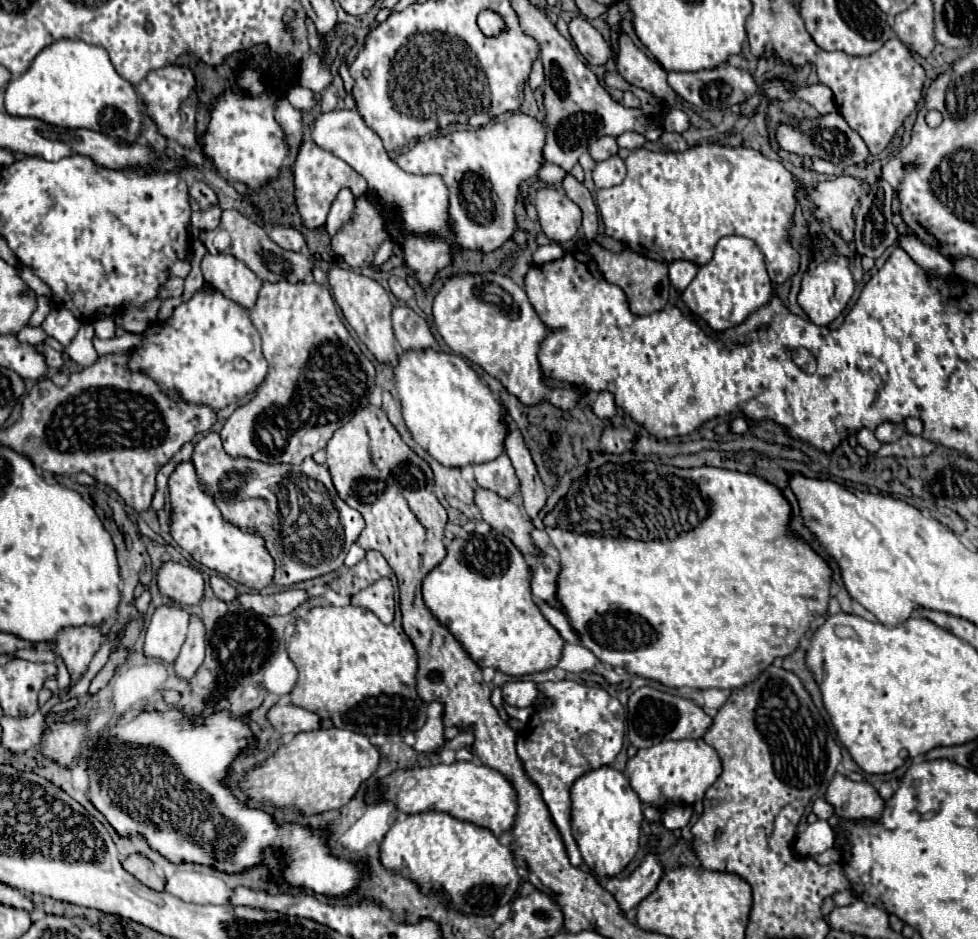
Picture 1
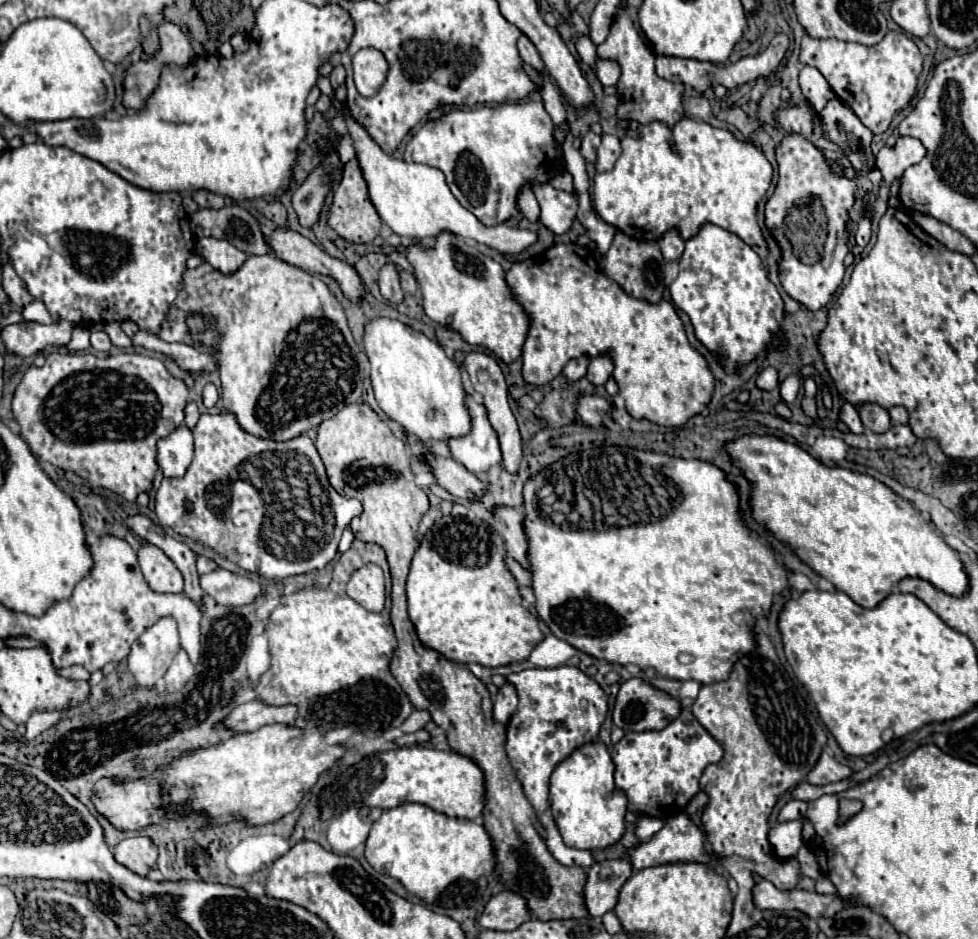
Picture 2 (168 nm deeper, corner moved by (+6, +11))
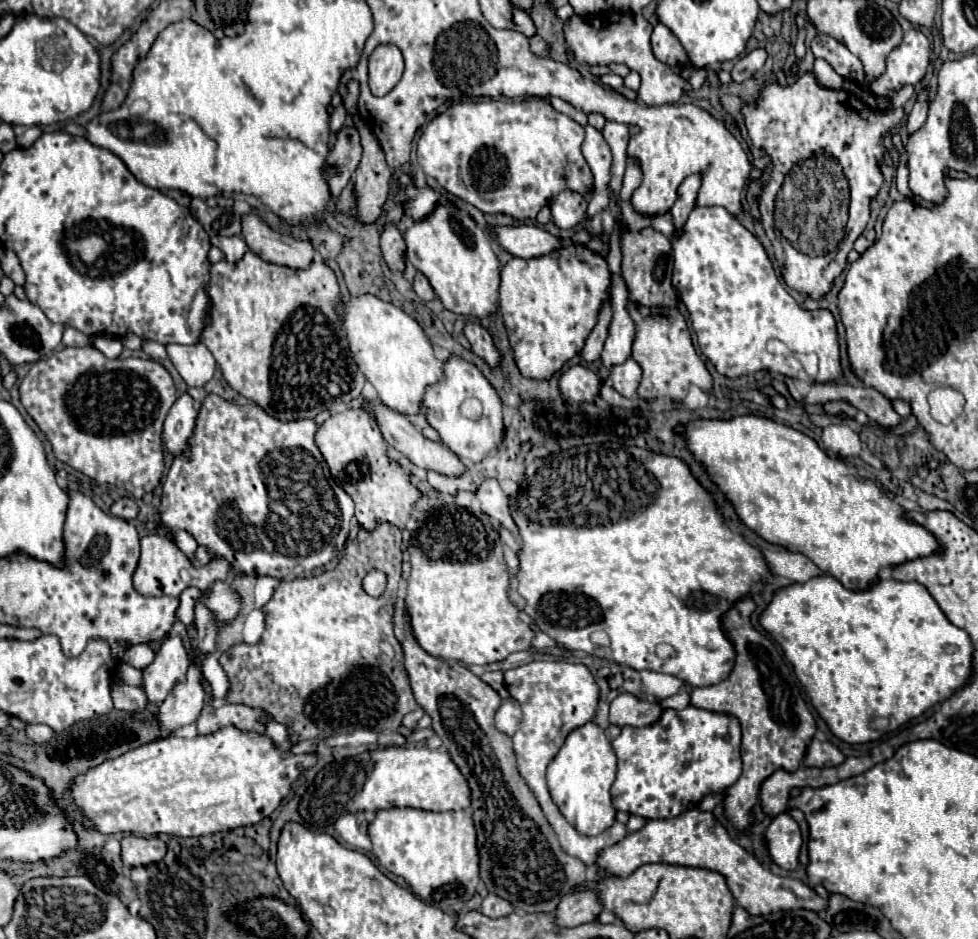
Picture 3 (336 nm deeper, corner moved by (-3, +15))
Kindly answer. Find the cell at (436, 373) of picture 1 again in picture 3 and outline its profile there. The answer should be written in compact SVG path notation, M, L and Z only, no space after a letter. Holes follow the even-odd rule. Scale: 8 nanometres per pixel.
M373 294L351 296L347 302L341 300L341 310L353 360L375 386L381 402L401 414L419 414L419 400L423 400L425 388L443 376L443 362L435 358L423 328L401 308Z

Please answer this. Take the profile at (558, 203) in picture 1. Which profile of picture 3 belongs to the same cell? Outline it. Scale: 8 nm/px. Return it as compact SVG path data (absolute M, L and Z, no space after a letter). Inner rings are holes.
M563 190L551 204L551 216L557 228L571 230L587 218L587 200L573 190Z

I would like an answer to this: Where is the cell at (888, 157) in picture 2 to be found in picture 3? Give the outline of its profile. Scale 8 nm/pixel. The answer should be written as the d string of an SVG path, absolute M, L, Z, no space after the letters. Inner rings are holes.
M923 88L923 90L919 90L915 106L907 118L907 130L917 132L925 124L927 112L929 112L929 88Z

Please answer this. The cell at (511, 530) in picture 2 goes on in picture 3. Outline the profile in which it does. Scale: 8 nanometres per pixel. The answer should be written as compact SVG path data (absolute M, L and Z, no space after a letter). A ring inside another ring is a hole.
M485 478L481 482L481 486L475 490L475 498L479 500L481 508L493 516L497 522L501 522L507 530L517 534L515 522L511 520L511 512L509 512L509 498L507 494L501 490L501 486L497 484L495 478Z

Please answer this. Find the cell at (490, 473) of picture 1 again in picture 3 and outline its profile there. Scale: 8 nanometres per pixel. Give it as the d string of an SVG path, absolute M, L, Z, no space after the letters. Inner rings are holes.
M449 356L443 364L443 378L431 386L425 388L425 396L421 402L421 416L425 422L439 432L441 442L455 452L461 460L471 460L479 462L483 456L491 450L495 450L503 438L503 414L501 414L501 398L497 396L495 388L489 384L489 380L481 374L477 366L471 362L459 358L459 356ZM467 398L477 398L481 402L481 416L477 420L461 416L459 406Z

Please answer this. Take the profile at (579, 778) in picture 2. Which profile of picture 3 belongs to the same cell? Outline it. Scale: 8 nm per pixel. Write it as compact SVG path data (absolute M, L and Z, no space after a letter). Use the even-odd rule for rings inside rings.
M587 722L571 730L565 744L547 768L547 786L555 806L561 810L567 822L585 836L595 836L615 822L615 808L609 794L615 780L615 768L617 758L611 742L607 740L603 728L599 728L595 722Z

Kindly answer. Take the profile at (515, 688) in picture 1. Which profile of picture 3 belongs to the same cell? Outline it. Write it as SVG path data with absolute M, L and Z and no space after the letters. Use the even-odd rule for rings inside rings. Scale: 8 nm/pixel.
M511 698L503 700L501 708L495 714L495 726L497 726L497 730L513 736L519 730L519 722L521 722L519 702L517 700L511 700Z

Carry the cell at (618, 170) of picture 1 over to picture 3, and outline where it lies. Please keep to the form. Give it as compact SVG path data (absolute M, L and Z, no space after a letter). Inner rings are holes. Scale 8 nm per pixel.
M605 122L603 128L603 136L613 152L613 168L611 168L611 188L613 188L613 196L619 204L619 188L621 188L621 180L623 180L623 172L625 172L625 160L627 160L627 142L629 142L629 132L625 124L619 122Z

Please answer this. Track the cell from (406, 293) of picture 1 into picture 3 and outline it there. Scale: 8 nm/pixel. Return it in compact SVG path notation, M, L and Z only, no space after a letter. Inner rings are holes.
M417 272L415 280L413 280L413 288L415 288L415 292L417 292L417 296L421 300L435 300L437 298L433 288L431 288L431 284L429 284L429 280L421 272Z

